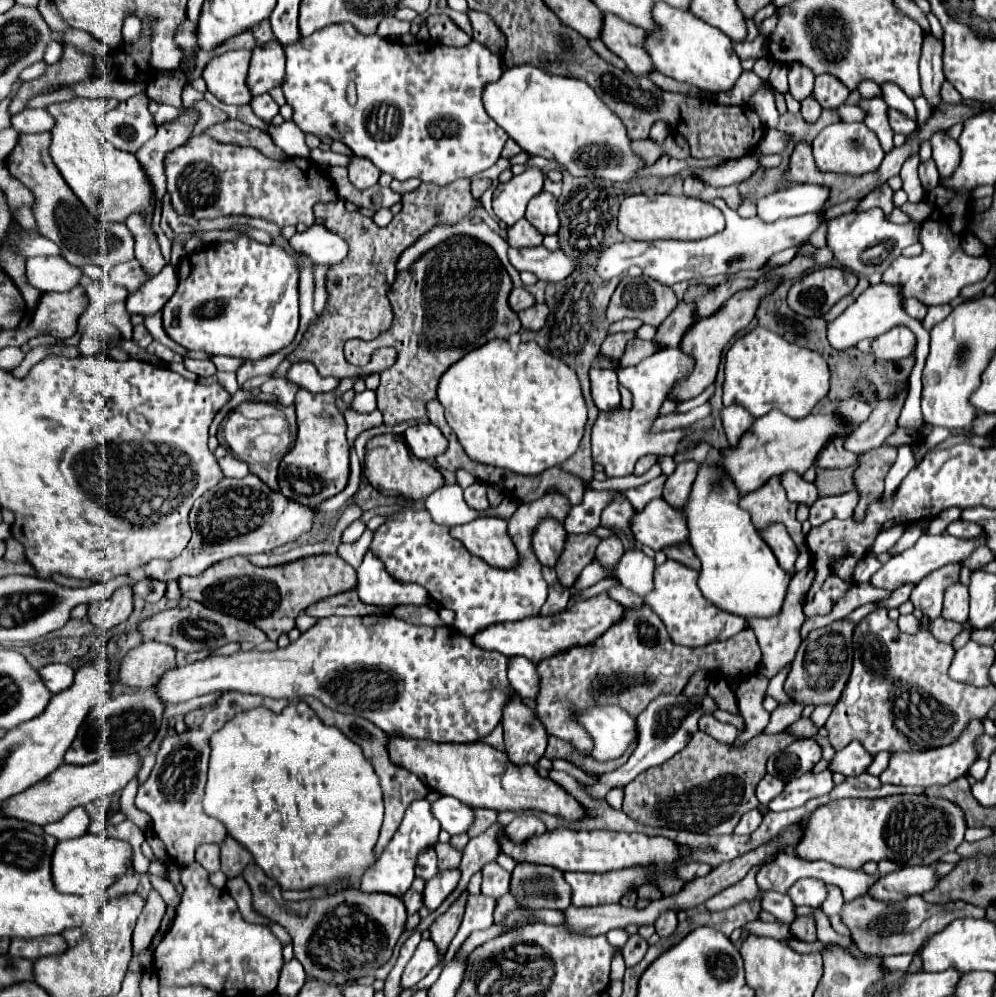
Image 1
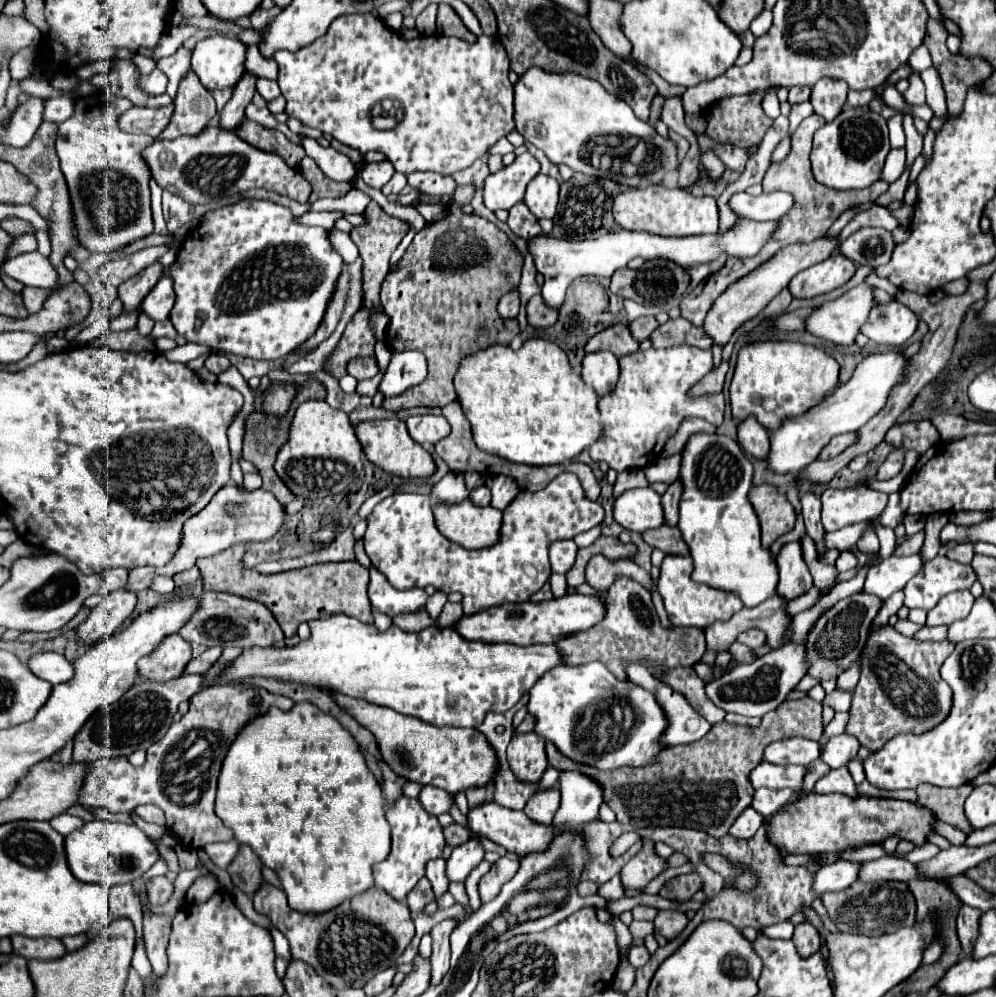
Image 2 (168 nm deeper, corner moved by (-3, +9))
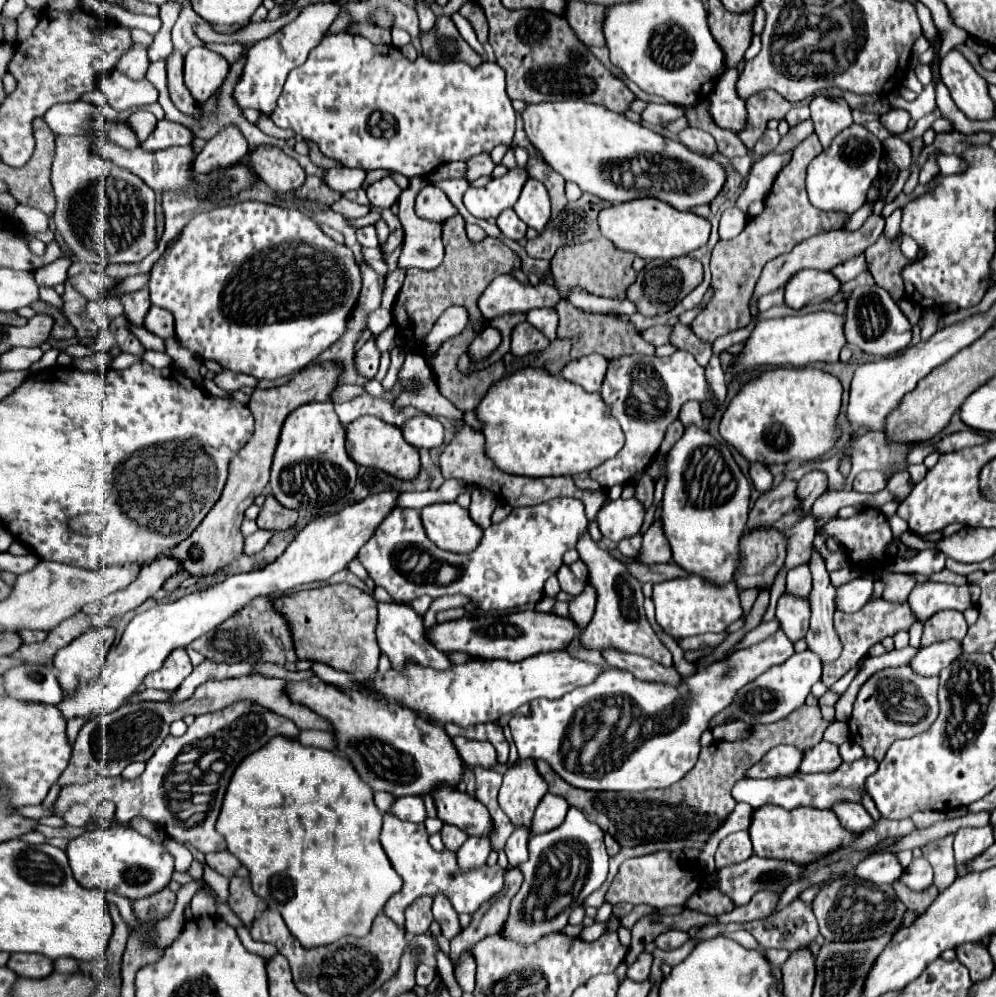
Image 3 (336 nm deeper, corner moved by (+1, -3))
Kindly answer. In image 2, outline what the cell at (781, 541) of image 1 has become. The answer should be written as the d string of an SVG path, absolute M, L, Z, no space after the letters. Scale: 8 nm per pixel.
M791 542L781 548L777 556L777 568L779 568L779 584L777 584L779 596L787 596L787 600L795 600L811 590L813 578L803 562L799 542Z

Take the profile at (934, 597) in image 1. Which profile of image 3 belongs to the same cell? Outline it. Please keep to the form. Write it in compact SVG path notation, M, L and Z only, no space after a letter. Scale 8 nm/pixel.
M919 582L909 594L909 608L917 622L927 622L935 612L959 610L977 606L979 586L975 584L945 584L945 582Z

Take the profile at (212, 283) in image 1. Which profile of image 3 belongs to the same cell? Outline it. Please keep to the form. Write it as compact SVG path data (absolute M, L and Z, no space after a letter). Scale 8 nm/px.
M237 202L197 214L183 228L181 238L155 262L147 288L151 302L173 314L175 336L183 348L199 358L219 362L225 370L243 372L257 380L275 380L303 370L343 334L359 298L361 276L353 252L333 242L299 210Z

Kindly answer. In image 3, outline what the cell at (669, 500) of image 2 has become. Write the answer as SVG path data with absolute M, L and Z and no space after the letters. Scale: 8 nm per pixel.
M653 520L649 530L643 534L643 554L639 554L639 560L647 564L661 564L671 560L671 548L661 520Z

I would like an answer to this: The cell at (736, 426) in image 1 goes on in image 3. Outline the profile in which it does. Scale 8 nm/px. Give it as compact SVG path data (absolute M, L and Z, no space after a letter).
M751 462L751 468L749 468L749 476L755 484L755 488L759 492L767 492L771 488L771 482L773 482L773 474L769 472L769 468L765 464L759 464L759 462Z

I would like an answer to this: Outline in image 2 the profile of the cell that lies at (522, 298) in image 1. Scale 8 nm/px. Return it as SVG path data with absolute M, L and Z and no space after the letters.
M509 292L499 300L497 312L501 318L515 318L519 312L519 292Z

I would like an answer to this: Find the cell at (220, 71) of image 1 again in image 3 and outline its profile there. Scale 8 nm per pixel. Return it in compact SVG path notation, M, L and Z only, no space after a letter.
M195 46L185 56L185 84L199 104L221 88L227 74L229 62L205 46Z

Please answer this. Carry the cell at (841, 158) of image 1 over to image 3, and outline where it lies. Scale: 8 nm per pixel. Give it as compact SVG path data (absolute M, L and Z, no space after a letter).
M851 124L843 132L839 132L831 146L815 156L807 168L807 194L815 208L847 212L853 214L859 210L865 200L873 180L879 176L879 160L883 154L881 140L873 136L865 126Z

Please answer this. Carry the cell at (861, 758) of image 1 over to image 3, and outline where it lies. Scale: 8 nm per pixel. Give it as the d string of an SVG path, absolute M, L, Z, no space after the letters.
M819 742L815 748L807 750L803 754L803 762L799 766L799 772L803 774L817 774L817 772L835 772L835 768L841 766L839 748L829 742Z

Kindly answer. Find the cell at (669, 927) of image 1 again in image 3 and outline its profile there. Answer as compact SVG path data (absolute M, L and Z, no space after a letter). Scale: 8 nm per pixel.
M669 930L669 932L663 932L663 934L659 934L655 938L655 946L661 948L661 950L675 950L675 948L683 946L687 940L689 940L689 934L687 932Z

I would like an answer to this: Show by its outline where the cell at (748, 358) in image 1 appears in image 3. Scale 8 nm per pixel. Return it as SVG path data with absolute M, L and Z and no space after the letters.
M773 368L765 370L759 376L751 378L739 394L731 400L729 408L725 410L721 418L719 432L723 440L731 446L735 446L749 462L763 462L767 466L773 464L789 464L789 462L807 462L821 458L825 452L831 450L831 446L837 440L835 432L835 418L839 414L841 406L841 382L823 370L817 368Z

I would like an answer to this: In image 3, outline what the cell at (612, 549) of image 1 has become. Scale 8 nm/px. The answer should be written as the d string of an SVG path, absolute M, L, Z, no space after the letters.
M587 582L585 590L571 600L569 604L569 616L577 622L577 626L585 628L595 612L595 604L597 604L597 590Z

